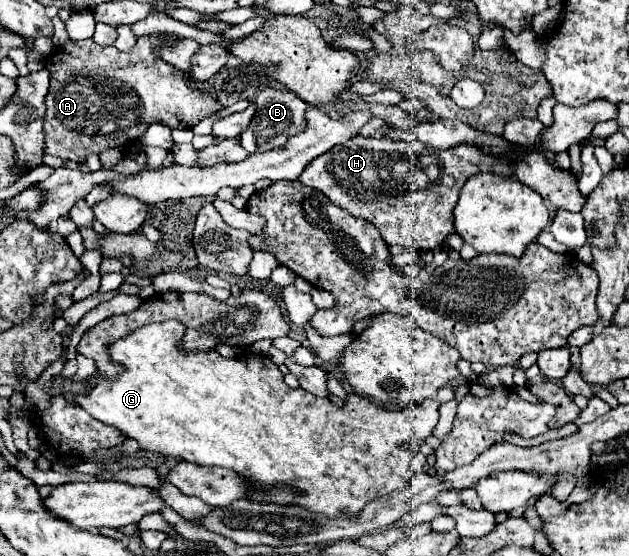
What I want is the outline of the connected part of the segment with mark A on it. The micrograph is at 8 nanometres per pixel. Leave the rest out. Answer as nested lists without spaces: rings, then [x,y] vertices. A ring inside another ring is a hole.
[[[149,35],[139,37],[137,43],[133,45],[133,49],[127,51],[127,53],[117,51],[113,45],[111,45],[111,47],[101,47],[101,45],[97,45],[97,43],[91,41],[91,39],[85,39],[85,41],[67,41],[67,43],[65,43],[63,47],[59,47],[55,53],[51,53],[49,57],[45,57],[43,67],[49,71],[49,77],[51,77],[51,87],[49,87],[49,93],[47,93],[47,97],[45,97],[45,105],[47,105],[47,115],[45,115],[45,143],[47,143],[47,147],[45,147],[45,153],[47,153],[47,155],[61,157],[61,159],[79,161],[79,159],[89,157],[91,153],[101,153],[101,151],[105,151],[105,149],[109,149],[109,147],[131,147],[133,143],[137,143],[137,141],[145,135],[145,131],[147,131],[147,127],[149,127],[151,123],[165,123],[165,125],[169,125],[171,129],[187,129],[187,127],[193,127],[193,125],[197,125],[199,121],[211,117],[213,113],[217,113],[217,111],[221,109],[221,105],[215,103],[215,99],[213,99],[209,93],[205,93],[205,91],[193,91],[193,89],[185,83],[183,73],[179,73],[175,67],[171,67],[169,63],[165,63],[161,57],[155,57],[155,55],[153,55],[153,51],[151,51],[151,37],[149,37]]]

